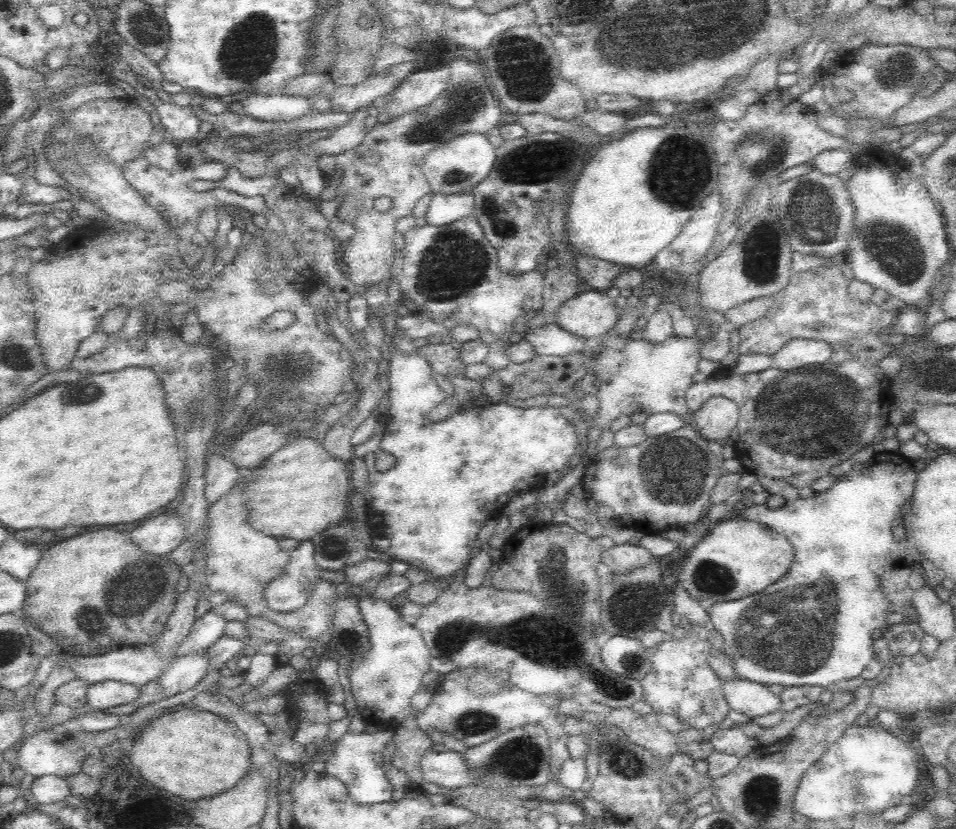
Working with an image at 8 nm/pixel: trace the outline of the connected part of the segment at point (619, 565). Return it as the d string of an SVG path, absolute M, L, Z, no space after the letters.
M624 543L614 545L601 554L601 563L612 573L624 574L652 560L654 556L640 545Z

